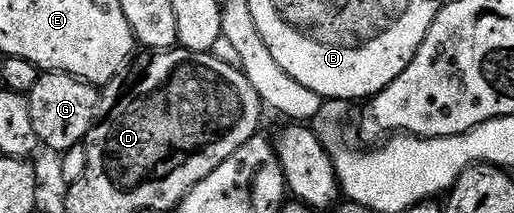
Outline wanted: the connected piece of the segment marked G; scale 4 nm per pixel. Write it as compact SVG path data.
M58 70L38 73L27 97L31 108L31 125L35 127L37 141L42 147L46 146L54 152L66 150L82 141L97 116L98 87L73 74L64 74Z

